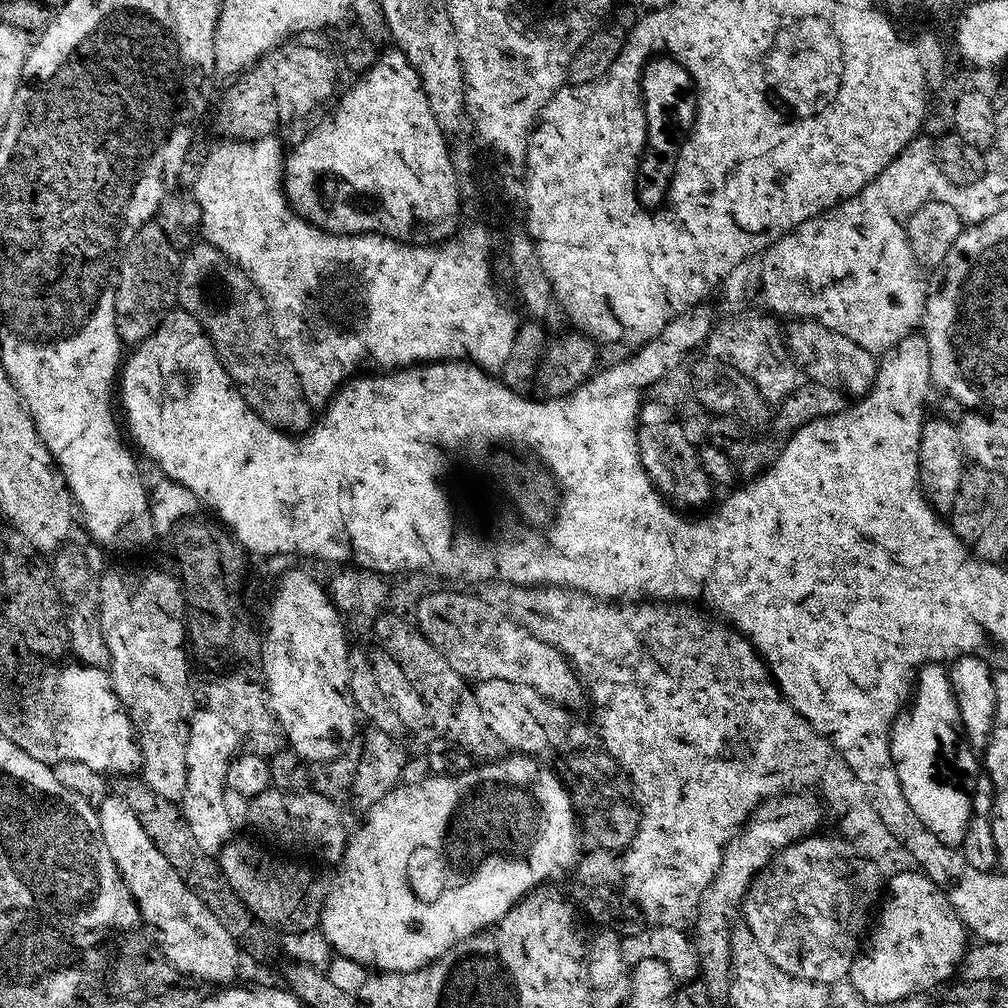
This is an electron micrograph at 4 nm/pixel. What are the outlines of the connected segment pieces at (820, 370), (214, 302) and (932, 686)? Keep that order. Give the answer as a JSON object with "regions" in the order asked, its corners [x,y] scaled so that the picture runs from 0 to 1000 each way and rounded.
{"regions":[[[[790,315],[783,321],[786,322],[776,329],[781,352],[789,357],[791,365],[803,378],[833,388],[841,395],[852,395],[865,386],[871,364],[866,349],[851,343],[851,339],[843,339],[839,331],[831,331],[831,327],[823,327],[810,317]]],[[[195,240],[178,255],[175,271],[175,302],[193,315],[212,343],[218,362],[224,367],[240,395],[266,421],[279,429],[297,431],[306,427],[312,417],[312,406],[301,393],[300,381],[292,363],[286,358],[278,336],[266,313],[266,305],[260,292],[250,282],[250,277],[230,261],[222,251],[205,240]]],[[[936,658],[917,659],[910,664],[903,697],[890,709],[881,735],[895,788],[907,804],[907,812],[936,838],[953,840],[964,808],[961,788],[974,764],[971,751],[963,746],[953,724],[951,702]]]]}

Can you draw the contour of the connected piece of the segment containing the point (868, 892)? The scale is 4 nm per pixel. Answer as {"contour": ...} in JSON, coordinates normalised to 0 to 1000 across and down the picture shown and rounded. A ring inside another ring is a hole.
{"contour":[[[807,827],[800,829],[790,837],[783,837],[755,865],[751,865],[746,870],[746,876],[743,877],[736,894],[736,902],[738,901],[736,915],[744,923],[744,927],[748,929],[748,935],[752,935],[752,938],[756,938],[756,946],[760,946],[760,950],[764,950],[764,954],[768,954],[768,958],[772,958],[772,962],[776,962],[793,972],[803,972],[804,974],[828,978],[832,972],[837,974],[842,971],[844,956],[847,954],[850,945],[854,943],[855,934],[858,932],[859,926],[863,921],[863,910],[866,908],[867,902],[870,900],[871,894],[875,889],[875,870],[865,854],[858,853],[857,849],[849,841],[843,840],[840,833],[829,827],[826,827],[826,829],[813,828]],[[839,843],[841,844],[842,853],[847,857],[854,857],[855,863],[851,859],[843,859],[842,855],[838,853],[835,845]]]}

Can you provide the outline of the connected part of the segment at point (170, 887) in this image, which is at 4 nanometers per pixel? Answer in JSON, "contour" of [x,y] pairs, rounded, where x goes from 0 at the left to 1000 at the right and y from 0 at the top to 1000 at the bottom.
{"contour":[[[108,788],[104,790],[103,795],[97,799],[97,805],[105,843],[109,843],[109,851],[115,856],[115,862],[120,872],[123,873],[128,888],[135,896],[136,903],[139,904],[140,914],[144,918],[147,916],[155,924],[155,933],[159,936],[158,947],[168,952],[182,968],[189,968],[195,974],[201,974],[203,977],[218,976],[214,978],[229,977],[231,975],[230,967],[237,962],[238,948],[240,949],[239,941],[234,939],[232,931],[228,931],[228,927],[224,927],[224,922],[216,915],[216,911],[212,911],[212,907],[208,907],[208,903],[204,903],[204,899],[200,899],[200,895],[196,895],[196,887],[189,885],[185,879],[185,875],[181,875],[181,871],[177,871],[173,859],[169,859],[169,855],[165,855],[165,851],[161,851],[161,847],[157,847],[157,839],[153,839],[153,835],[149,835],[145,823],[141,823],[141,815],[137,815],[133,804],[129,804],[122,789]]]}

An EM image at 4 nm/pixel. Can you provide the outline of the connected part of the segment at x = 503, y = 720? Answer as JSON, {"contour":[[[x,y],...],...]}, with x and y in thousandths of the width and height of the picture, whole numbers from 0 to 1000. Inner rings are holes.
{"contour":[[[487,675],[473,678],[470,686],[486,724],[490,724],[509,747],[540,752],[543,746],[552,746],[563,736],[563,710],[560,707],[563,705],[529,683],[501,675]]]}

